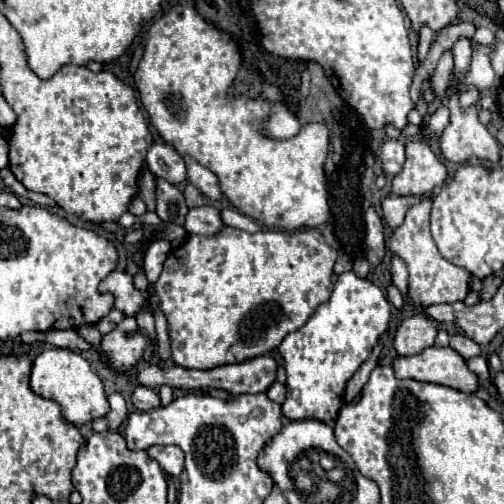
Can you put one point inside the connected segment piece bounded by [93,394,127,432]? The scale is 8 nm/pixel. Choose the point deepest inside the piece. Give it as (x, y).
(118, 413)

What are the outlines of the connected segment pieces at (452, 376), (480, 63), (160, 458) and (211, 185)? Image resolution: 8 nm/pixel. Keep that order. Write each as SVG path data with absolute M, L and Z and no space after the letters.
M431 346L417 356L395 358L391 366L399 380L411 378L419 382L449 386L463 392L475 392L479 388L477 376L467 370L465 360L453 348Z
M477 44L471 54L471 64L465 74L465 86L471 86L479 92L489 90L495 80L495 72L491 68L491 52L493 44Z
M157 444L147 450L151 458L159 462L159 466L169 474L169 476L179 476L183 472L183 450L179 446L165 446Z
M183 156L185 164L187 164L187 180L197 186L205 196L219 200L221 198L221 190L219 190L219 182L215 178L215 174L211 170L207 170L205 166L201 166L197 160L193 160L191 156Z

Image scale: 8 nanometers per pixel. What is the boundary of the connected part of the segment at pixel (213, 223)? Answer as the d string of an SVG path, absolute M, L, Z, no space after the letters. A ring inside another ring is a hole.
M199 206L199 208L191 208L185 216L185 224L183 228L189 234L203 234L203 236L211 236L217 234L223 228L219 210L213 206Z

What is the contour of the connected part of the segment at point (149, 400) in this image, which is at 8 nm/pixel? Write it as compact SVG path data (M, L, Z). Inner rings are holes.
M137 386L133 390L133 404L137 410L153 410L157 406L161 406L161 400L159 400L159 394L147 386Z

